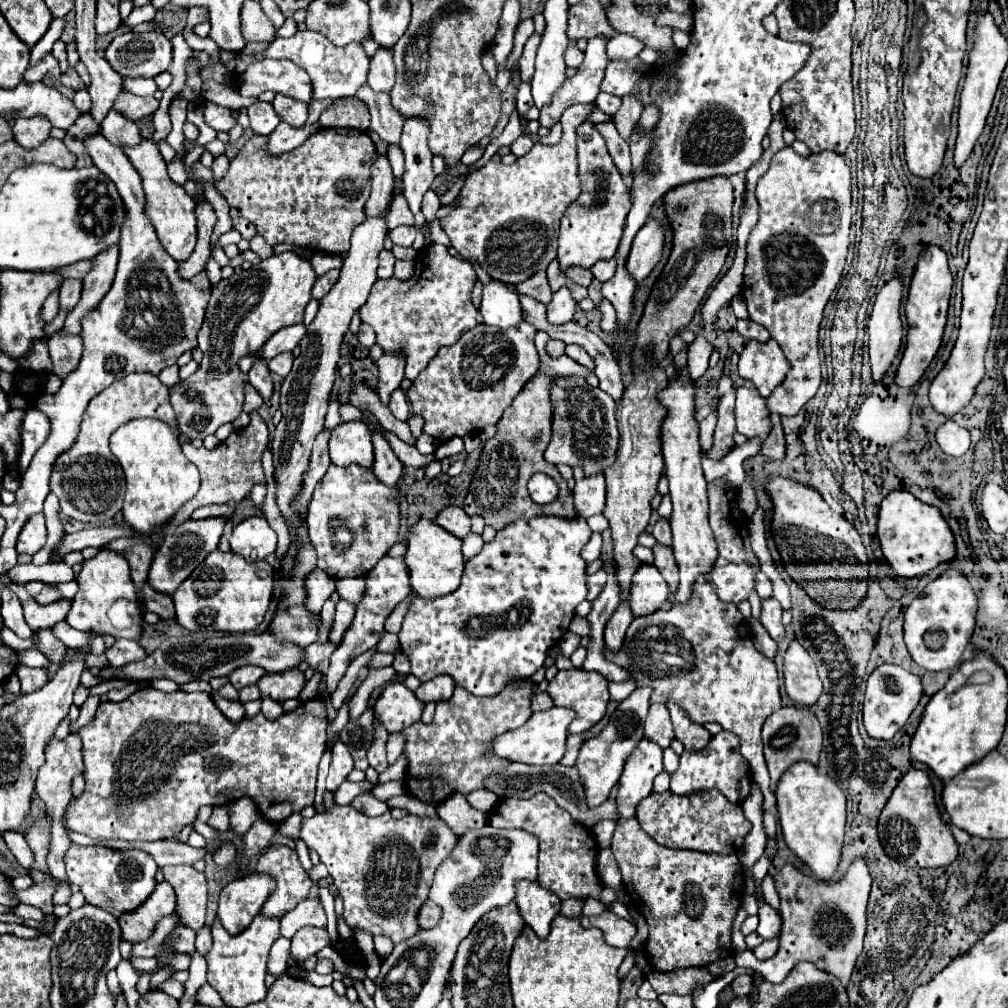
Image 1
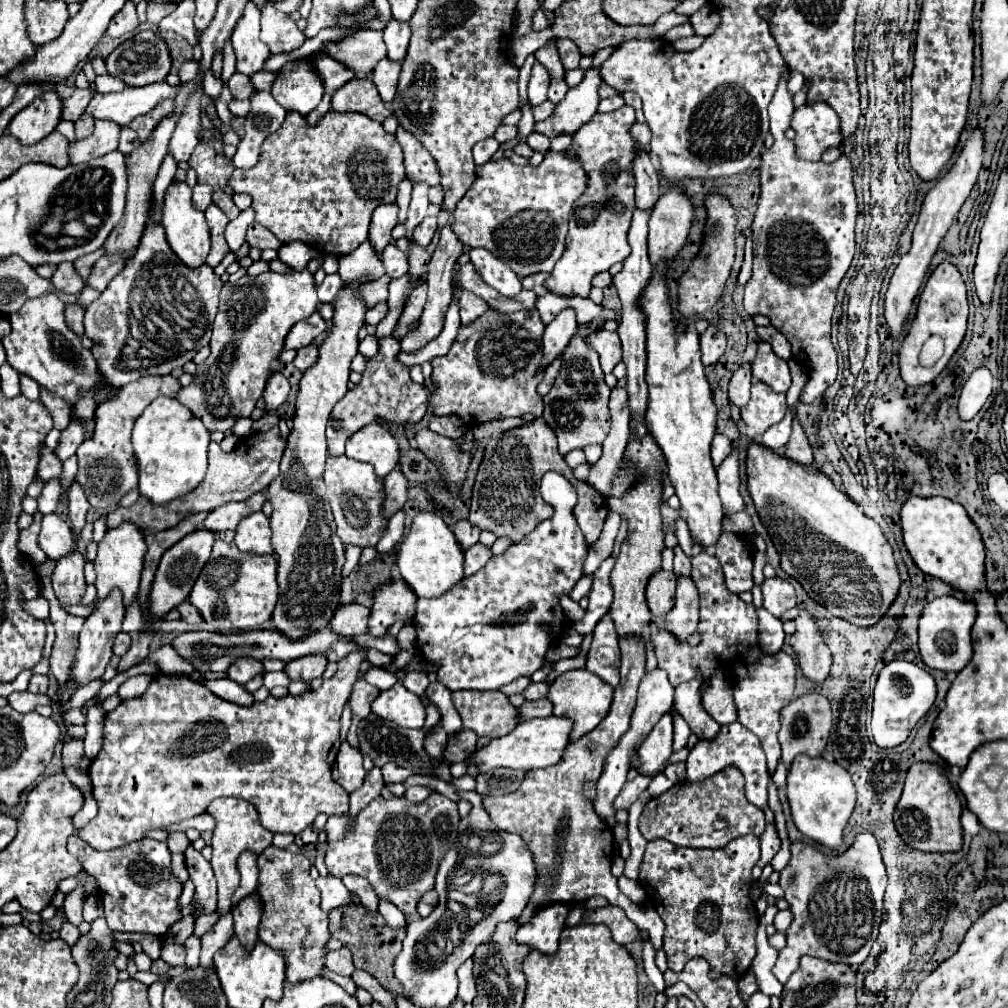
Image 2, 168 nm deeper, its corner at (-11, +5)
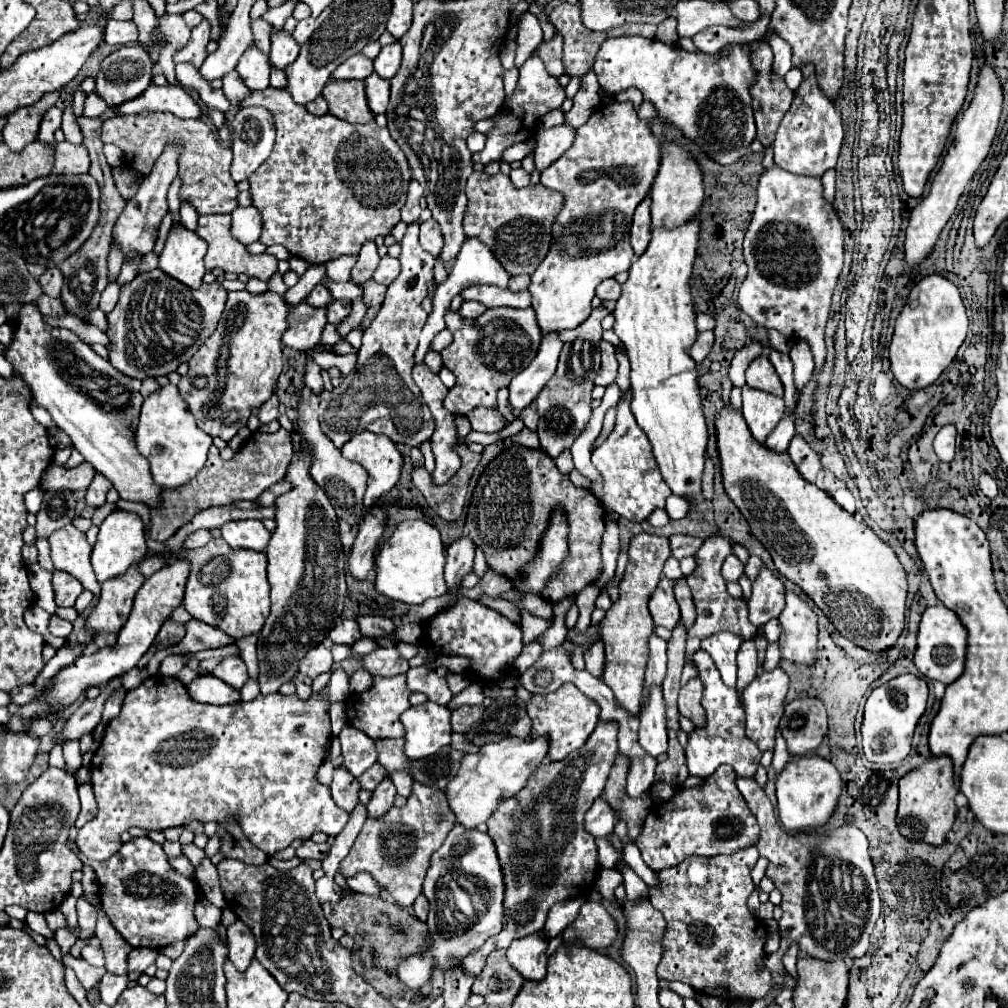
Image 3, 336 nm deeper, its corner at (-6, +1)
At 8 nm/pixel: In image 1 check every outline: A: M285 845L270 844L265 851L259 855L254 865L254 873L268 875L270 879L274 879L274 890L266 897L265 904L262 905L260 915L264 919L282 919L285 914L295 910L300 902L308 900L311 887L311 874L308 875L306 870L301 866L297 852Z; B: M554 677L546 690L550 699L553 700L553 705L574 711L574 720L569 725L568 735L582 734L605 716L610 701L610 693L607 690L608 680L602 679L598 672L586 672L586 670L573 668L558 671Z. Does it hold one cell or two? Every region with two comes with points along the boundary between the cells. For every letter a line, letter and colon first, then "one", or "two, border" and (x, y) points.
A: one
B: one

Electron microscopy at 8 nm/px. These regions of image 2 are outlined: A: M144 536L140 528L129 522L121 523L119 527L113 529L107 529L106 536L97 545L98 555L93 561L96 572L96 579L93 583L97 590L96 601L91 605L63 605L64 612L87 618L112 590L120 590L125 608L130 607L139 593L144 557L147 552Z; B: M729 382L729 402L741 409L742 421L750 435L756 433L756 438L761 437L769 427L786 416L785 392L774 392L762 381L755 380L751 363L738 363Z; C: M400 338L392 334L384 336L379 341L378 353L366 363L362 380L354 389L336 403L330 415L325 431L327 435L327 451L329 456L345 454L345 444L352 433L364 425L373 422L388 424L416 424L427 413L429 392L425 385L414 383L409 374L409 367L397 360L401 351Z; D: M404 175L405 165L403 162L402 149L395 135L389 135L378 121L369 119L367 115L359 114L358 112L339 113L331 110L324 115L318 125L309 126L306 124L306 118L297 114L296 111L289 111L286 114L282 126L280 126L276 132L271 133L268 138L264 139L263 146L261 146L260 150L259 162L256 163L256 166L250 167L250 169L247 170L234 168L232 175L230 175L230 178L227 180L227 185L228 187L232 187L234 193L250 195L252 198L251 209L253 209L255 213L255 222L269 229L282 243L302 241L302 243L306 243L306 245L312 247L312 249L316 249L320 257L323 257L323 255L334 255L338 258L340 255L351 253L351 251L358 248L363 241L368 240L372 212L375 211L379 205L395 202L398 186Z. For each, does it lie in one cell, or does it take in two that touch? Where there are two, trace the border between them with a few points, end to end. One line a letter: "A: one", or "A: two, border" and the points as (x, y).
A: one
B: two, border (753, 378), (750, 384), (750, 396), (741, 410)
C: one
D: one

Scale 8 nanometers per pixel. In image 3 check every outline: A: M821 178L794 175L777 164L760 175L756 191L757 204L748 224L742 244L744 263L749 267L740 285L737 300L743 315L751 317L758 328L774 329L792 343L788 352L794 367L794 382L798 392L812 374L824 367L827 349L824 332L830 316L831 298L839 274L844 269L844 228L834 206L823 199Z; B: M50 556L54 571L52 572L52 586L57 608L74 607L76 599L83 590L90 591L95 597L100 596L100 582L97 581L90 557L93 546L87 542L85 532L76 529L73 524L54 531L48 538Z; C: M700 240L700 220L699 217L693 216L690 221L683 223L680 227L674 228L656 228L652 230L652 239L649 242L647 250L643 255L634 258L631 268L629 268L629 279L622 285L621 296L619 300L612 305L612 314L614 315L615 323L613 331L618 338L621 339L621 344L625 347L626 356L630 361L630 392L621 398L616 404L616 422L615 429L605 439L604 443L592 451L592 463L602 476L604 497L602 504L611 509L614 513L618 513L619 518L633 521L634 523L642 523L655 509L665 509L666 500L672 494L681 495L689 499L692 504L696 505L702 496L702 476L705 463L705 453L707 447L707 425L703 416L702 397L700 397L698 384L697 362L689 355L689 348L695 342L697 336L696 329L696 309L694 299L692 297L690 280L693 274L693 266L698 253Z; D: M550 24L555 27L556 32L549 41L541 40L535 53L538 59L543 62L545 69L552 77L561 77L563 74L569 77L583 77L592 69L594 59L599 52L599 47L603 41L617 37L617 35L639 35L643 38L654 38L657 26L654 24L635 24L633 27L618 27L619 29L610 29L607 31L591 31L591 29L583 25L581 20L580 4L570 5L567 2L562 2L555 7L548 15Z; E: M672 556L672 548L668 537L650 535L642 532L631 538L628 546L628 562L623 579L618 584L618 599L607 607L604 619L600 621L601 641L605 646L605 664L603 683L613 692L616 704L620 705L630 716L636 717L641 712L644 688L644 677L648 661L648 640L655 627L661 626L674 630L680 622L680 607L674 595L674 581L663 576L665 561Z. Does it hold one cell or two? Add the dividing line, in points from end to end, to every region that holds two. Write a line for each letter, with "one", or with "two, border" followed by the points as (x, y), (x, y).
A: two, border (792, 344), (801, 339), (808, 343), (814, 360), (815, 372)
B: two, border (54, 570), (63, 570), (69, 573), (80, 583), (83, 589)
C: two, border (631, 391), (629, 405), (634, 421), (648, 440), (661, 478), (672, 493)
D: two, border (556, 32), (563, 39), (561, 62), (565, 72)
E: two, border (662, 575), (650, 594), (647, 604), (650, 617), (655, 626)

